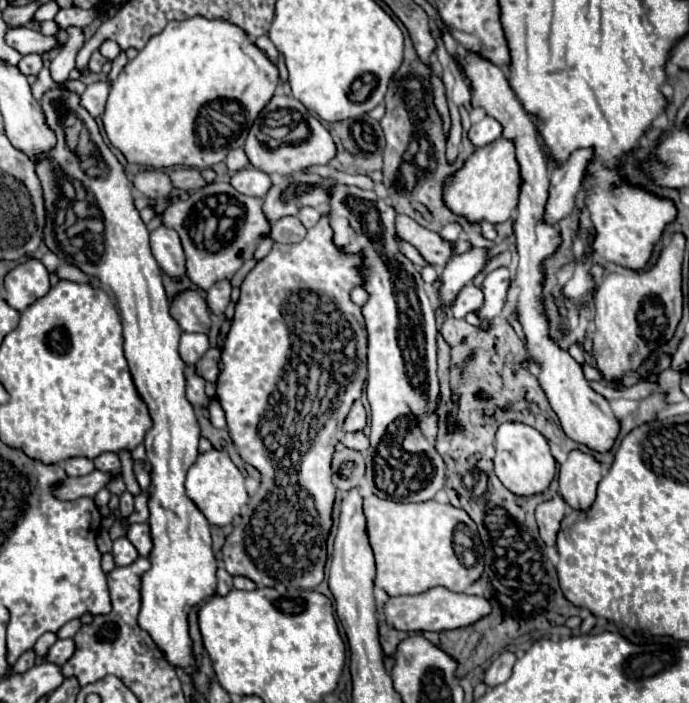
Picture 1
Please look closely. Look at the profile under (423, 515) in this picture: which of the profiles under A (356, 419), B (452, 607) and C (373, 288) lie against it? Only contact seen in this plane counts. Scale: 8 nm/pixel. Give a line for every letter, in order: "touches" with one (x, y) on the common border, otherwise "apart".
A: apart
B: touches (430, 589)
C: touches (403, 503)

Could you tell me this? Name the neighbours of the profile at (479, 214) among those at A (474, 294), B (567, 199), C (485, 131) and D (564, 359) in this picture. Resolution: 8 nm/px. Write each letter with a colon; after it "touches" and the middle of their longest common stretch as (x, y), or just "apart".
A: apart
B: apart
C: touches (490, 143)
D: touches (519, 169)

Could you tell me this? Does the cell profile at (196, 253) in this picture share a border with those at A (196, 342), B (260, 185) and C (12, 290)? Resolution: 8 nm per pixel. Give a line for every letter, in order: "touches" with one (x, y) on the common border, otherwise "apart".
A: apart
B: touches (241, 192)
C: apart

